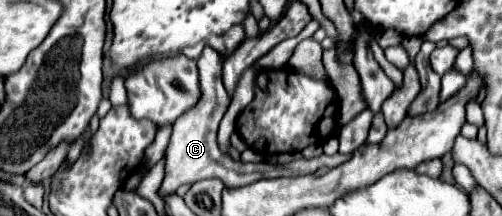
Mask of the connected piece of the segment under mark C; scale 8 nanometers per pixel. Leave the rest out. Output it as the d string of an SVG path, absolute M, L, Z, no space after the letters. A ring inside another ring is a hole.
M210 46L204 48L200 60L198 60L198 70L200 70L200 88L202 88L202 98L198 102L198 106L194 106L194 110L188 110L182 118L178 118L178 122L172 128L172 136L170 136L170 144L166 148L166 166L164 166L164 180L162 186L158 190L158 194L162 198L170 196L176 192L178 186L186 184L186 182L198 182L204 178L220 178L226 186L246 186L252 182L258 182L262 178L280 178L280 176L304 176L304 174L314 174L318 168L328 166L340 166L342 162L346 162L346 158L350 156L342 156L342 154L334 154L334 156L318 156L312 160L294 160L288 164L244 164L244 162L236 162L230 156L224 156L218 150L216 144L216 132L218 132L218 124L230 104L230 98L222 86L222 58L218 56L218 52L214 52Z

